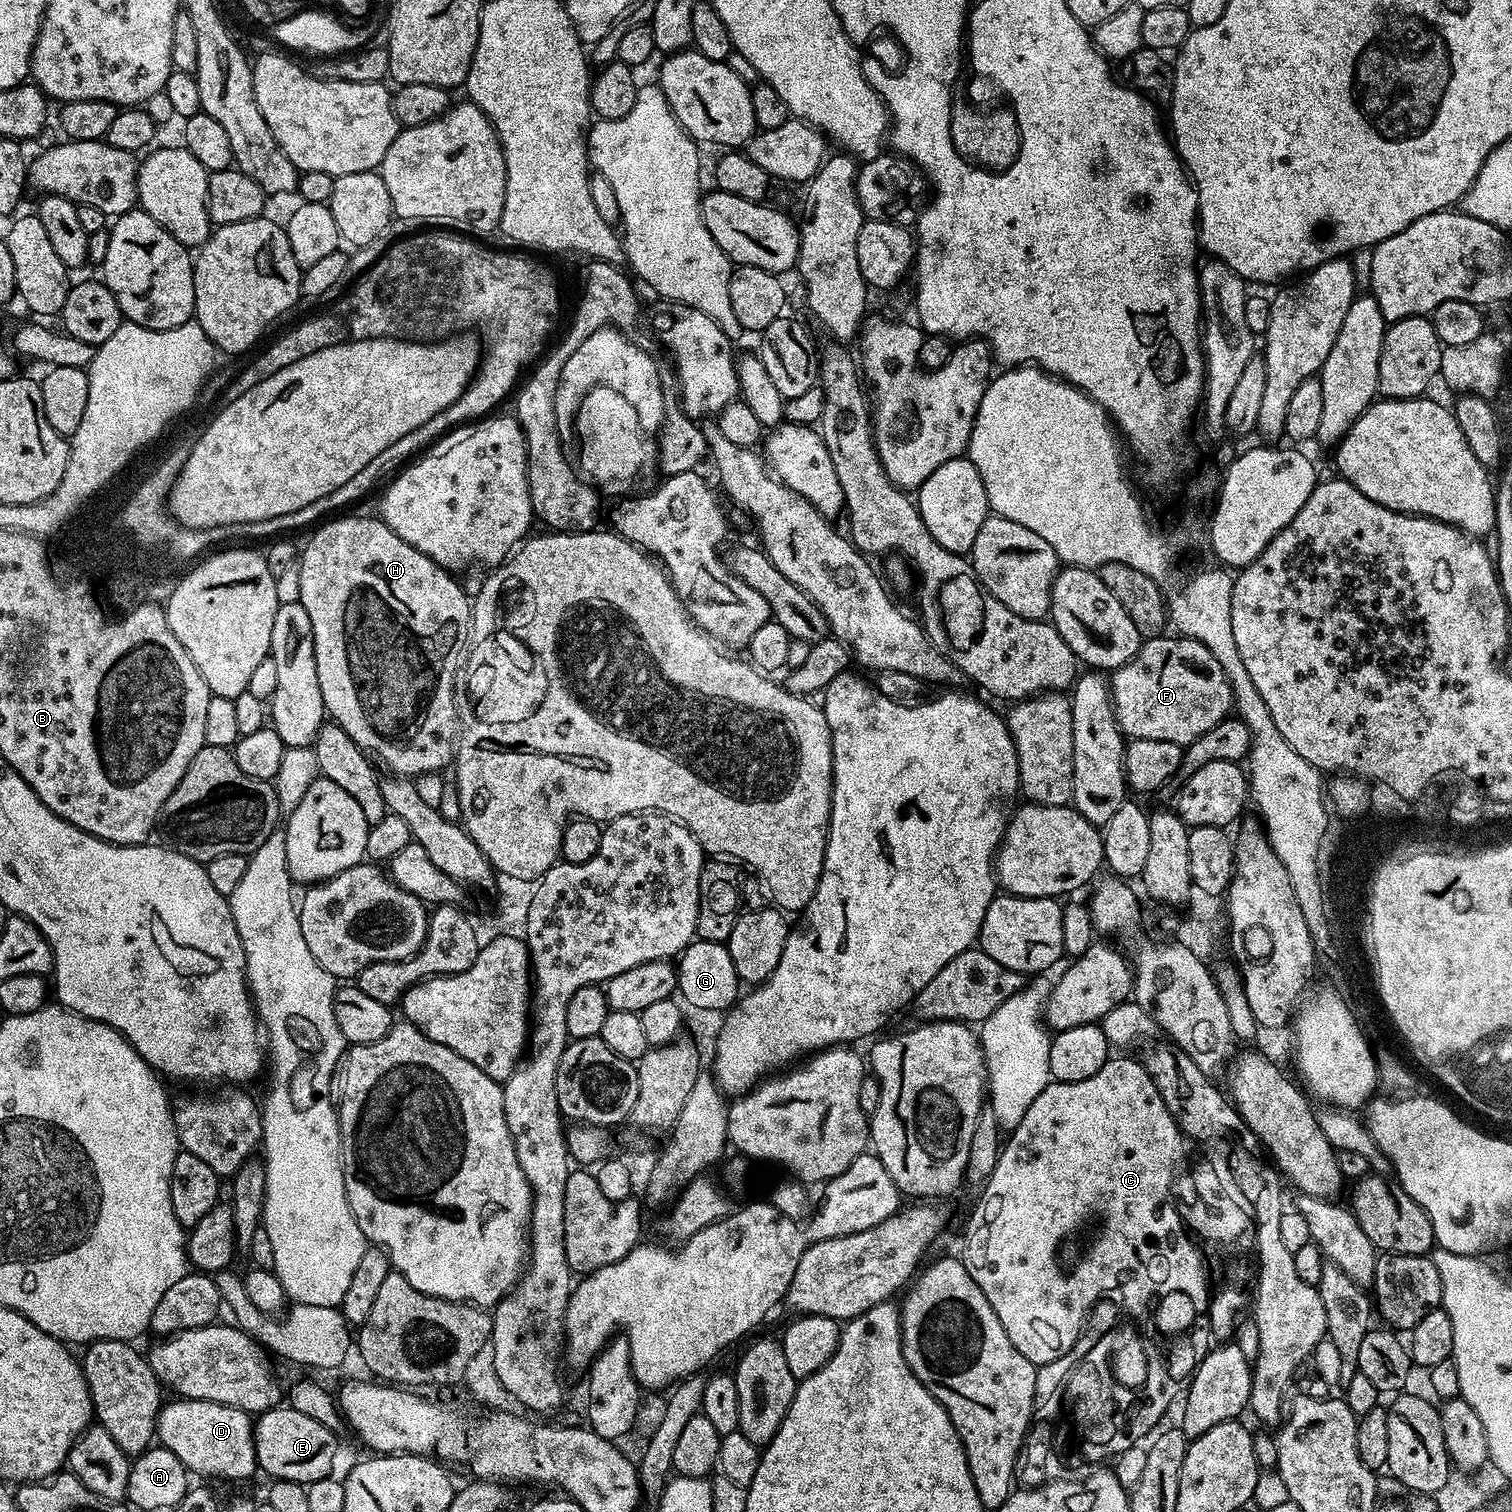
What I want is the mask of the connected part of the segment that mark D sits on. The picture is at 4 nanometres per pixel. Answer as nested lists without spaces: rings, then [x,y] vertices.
[[[173,1399],[173,1404],[165,1403],[156,1419],[156,1440],[159,1447],[175,1454],[182,1466],[187,1468],[193,1477],[213,1476],[216,1480],[248,1480],[257,1475],[256,1433],[254,1420],[249,1413],[238,1410],[234,1406],[226,1406],[209,1400]]]

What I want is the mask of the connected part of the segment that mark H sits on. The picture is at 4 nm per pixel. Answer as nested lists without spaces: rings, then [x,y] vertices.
[[[344,516],[341,520],[329,519],[327,522],[321,523],[316,533],[308,540],[308,545],[302,548],[298,556],[298,573],[300,572],[300,596],[298,603],[304,607],[306,614],[310,614],[310,626],[314,630],[314,658],[318,666],[318,686],[322,690],[322,702],[324,703],[324,711],[335,723],[339,724],[342,730],[346,730],[346,734],[350,734],[350,738],[356,745],[371,754],[377,761],[381,760],[389,769],[391,775],[398,777],[415,778],[426,774],[427,772],[440,772],[444,767],[451,765],[454,760],[454,753],[458,743],[458,725],[456,712],[456,677],[461,670],[462,657],[465,655],[466,649],[469,647],[469,629],[472,627],[472,606],[470,603],[469,593],[465,591],[465,585],[453,573],[447,572],[444,568],[439,568],[433,560],[426,558],[426,554],[422,554],[418,550],[414,550],[414,546],[410,546],[410,542],[402,542],[402,538],[398,538],[398,534],[394,534],[394,530],[390,530],[390,526],[386,526],[383,520],[368,516]]]

